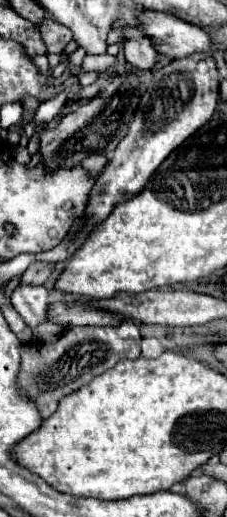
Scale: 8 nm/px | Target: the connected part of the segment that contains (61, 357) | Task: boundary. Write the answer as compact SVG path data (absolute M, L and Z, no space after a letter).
M123 319L119 327L69 327L55 345L23 345L17 387L33 403L37 403L41 417L47 419L55 413L65 395L87 385L93 377L115 367L121 359L137 359L139 355L141 335L139 327L131 319Z

